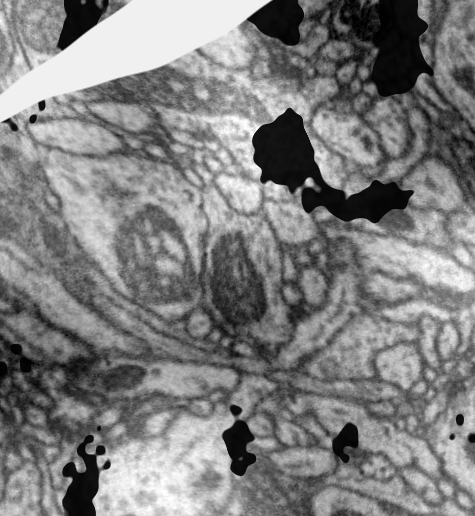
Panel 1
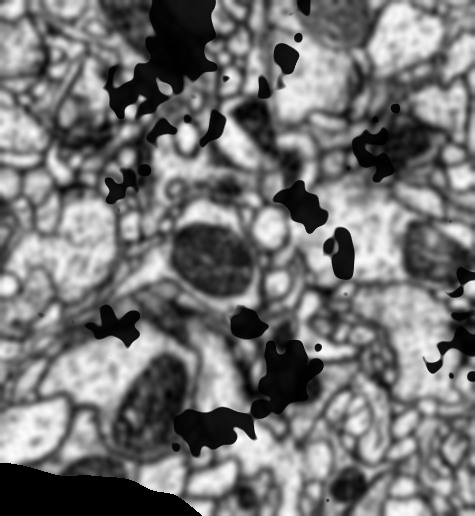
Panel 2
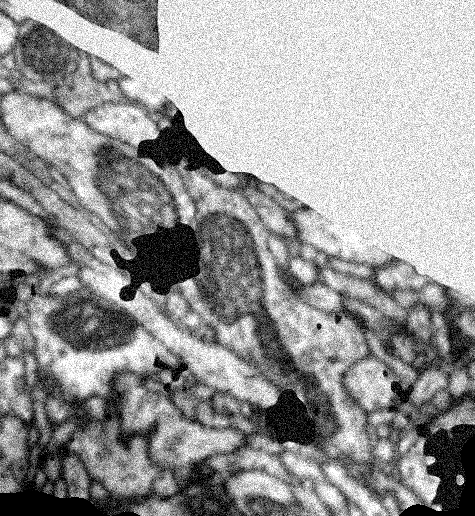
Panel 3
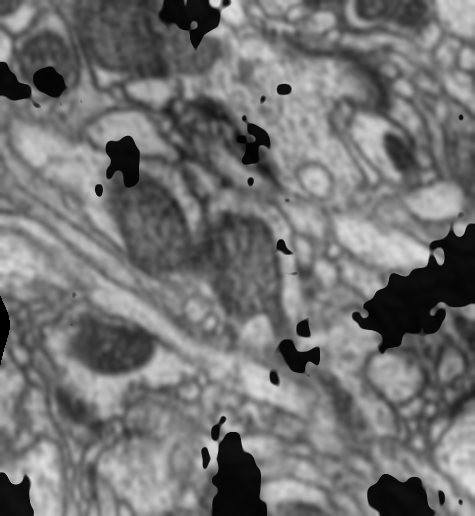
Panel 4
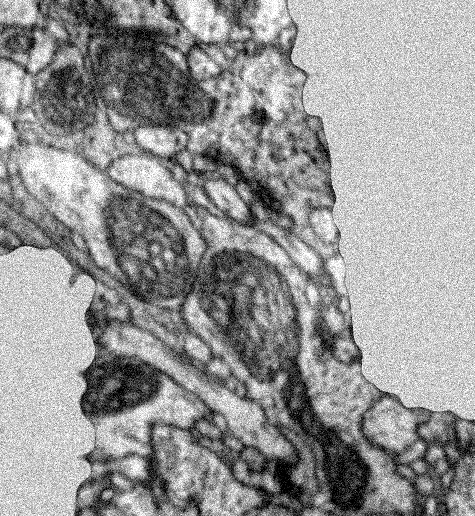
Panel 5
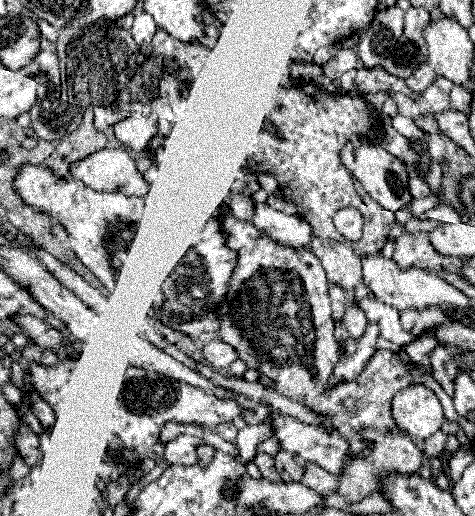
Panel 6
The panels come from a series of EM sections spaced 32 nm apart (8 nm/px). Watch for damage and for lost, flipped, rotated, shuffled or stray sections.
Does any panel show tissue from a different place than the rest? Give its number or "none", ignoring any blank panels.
2

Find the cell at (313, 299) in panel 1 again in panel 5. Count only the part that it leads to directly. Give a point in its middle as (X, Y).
(332, 318)

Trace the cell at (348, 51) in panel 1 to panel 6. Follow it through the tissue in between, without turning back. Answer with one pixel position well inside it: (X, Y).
(370, 81)

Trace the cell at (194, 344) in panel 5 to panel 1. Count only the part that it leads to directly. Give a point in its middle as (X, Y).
(201, 326)

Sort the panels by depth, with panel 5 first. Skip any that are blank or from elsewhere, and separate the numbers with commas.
5, 3, 4, 6, 1

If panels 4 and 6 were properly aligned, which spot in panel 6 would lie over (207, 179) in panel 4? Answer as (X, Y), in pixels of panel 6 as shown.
(241, 232)

